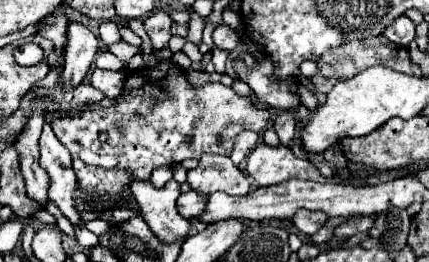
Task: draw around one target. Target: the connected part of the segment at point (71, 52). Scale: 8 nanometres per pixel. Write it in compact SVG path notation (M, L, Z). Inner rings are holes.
M70 23L66 37L68 47L64 53L66 63L62 71L62 89L70 91L78 87L90 71L90 65L94 63L94 55L98 51L98 39L80 23Z

